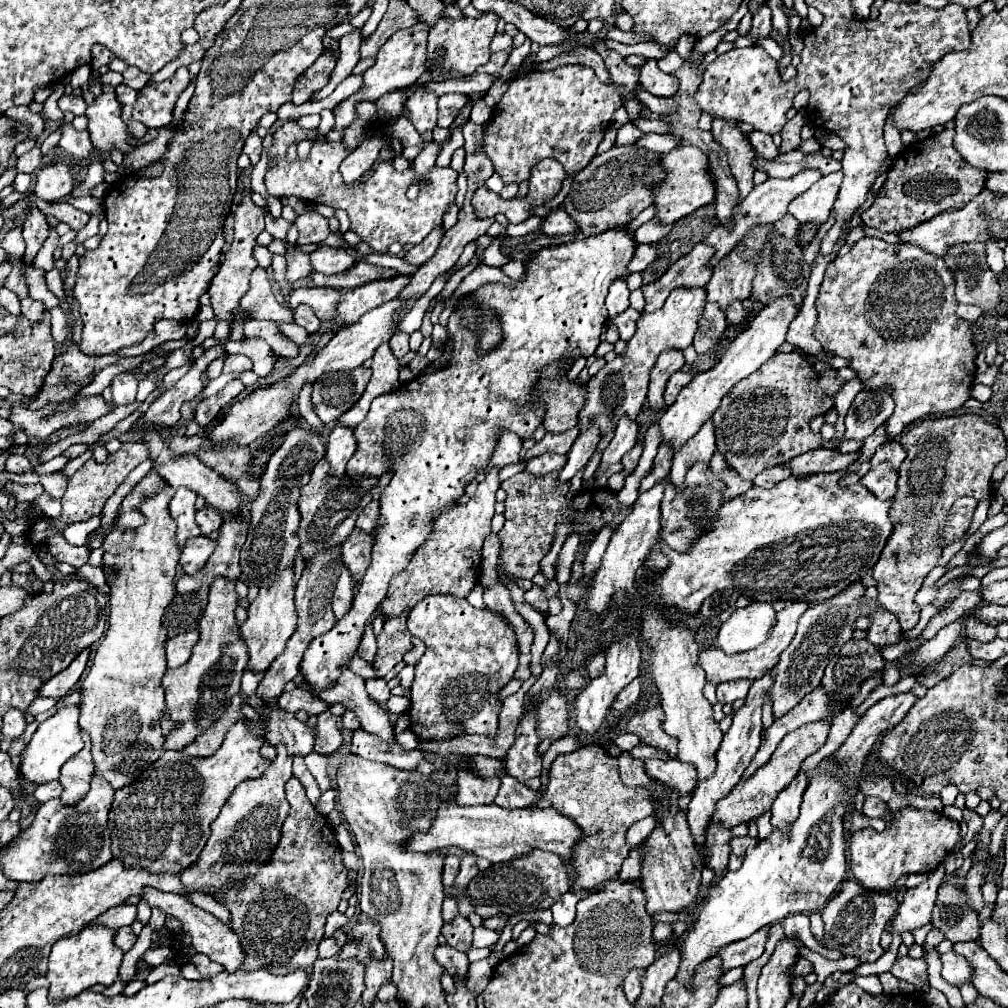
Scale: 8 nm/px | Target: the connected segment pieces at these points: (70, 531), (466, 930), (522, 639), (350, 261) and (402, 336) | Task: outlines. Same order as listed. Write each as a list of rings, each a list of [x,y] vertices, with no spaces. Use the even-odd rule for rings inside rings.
[[[103,514],[97,517],[91,517],[87,521],[81,521],[81,523],[73,523],[69,525],[65,531],[63,531],[63,537],[69,545],[75,545],[75,547],[81,547],[81,545],[87,545],[87,537],[91,531],[95,531],[101,523]]]
[[[455,915],[451,921],[443,925],[441,931],[447,937],[447,943],[455,949],[467,951],[471,947],[471,937],[473,937],[473,927],[463,915]]]
[[[497,583],[493,587],[485,587],[485,593],[483,593],[483,601],[489,609],[501,613],[505,619],[509,619],[515,627],[515,633],[517,633],[517,647],[519,647],[519,653],[529,653],[531,645],[534,639],[534,632],[531,629],[531,625],[527,625],[523,621],[523,617],[515,611],[513,607],[513,601],[509,597],[509,591],[503,583]]]
[[[321,245],[309,257],[311,257],[313,269],[319,273],[325,273],[325,275],[345,273],[345,271],[349,271],[349,267],[353,267],[357,263],[357,259],[353,255],[349,255],[345,249],[333,249],[327,245]]]
[[[397,333],[389,339],[389,345],[391,345],[393,355],[399,359],[399,357],[409,353],[409,335],[407,333]]]

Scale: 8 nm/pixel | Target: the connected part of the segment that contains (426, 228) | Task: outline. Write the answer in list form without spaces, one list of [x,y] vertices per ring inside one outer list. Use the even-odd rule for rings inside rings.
[[[295,121],[285,123],[275,135],[273,143],[269,147],[269,161],[277,161],[277,165],[269,165],[265,175],[265,187],[271,197],[297,197],[301,201],[309,203],[323,203],[329,207],[339,207],[347,211],[351,219],[351,229],[361,237],[361,241],[369,243],[375,253],[387,253],[387,247],[395,241],[399,243],[421,243],[429,231],[435,227],[441,227],[441,217],[445,209],[455,201],[457,195],[457,173],[451,167],[431,167],[427,173],[419,175],[413,167],[405,171],[395,171],[393,161],[381,161],[377,163],[371,177],[365,181],[353,181],[345,183],[339,173],[341,161],[351,153],[353,149],[347,149],[341,141],[325,141],[325,135],[319,135],[317,129],[303,129]],[[303,139],[313,141],[313,147],[307,155],[307,159],[287,161],[287,149],[291,143],[299,143]],[[417,183],[421,187],[417,199],[407,199],[407,189]]]

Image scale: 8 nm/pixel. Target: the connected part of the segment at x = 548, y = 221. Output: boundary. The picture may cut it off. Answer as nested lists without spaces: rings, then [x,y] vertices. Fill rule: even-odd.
[[[555,209],[555,211],[551,211],[545,219],[543,219],[543,223],[541,223],[541,231],[545,233],[545,235],[551,235],[551,237],[555,237],[555,235],[567,235],[569,231],[575,231],[575,223],[573,223],[573,219],[569,219],[569,215],[565,215],[565,211],[563,209]]]

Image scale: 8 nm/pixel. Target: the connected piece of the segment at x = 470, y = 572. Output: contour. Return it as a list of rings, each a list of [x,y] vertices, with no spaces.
[[[493,467],[487,477],[479,483],[475,495],[465,503],[447,507],[433,517],[431,533],[425,543],[417,547],[407,569],[397,573],[389,583],[389,593],[383,603],[383,613],[401,615],[405,609],[413,609],[427,595],[455,595],[467,597],[479,579],[481,571],[481,545],[491,533],[491,519],[495,515],[495,493],[499,489],[499,469]]]

